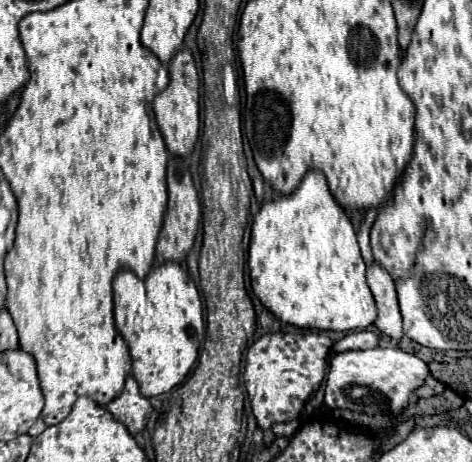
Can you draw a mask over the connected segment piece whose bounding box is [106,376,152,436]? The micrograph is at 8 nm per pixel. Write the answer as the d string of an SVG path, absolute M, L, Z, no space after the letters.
M128 376L126 378L126 386L124 386L124 392L112 400L106 410L126 426L126 430L136 436L140 434L144 428L146 428L146 422L152 414L152 406L150 402L140 394L138 390L138 382Z

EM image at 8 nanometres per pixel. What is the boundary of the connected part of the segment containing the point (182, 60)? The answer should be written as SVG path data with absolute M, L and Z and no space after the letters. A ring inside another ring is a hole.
M180 50L176 52L176 56L170 60L168 64L168 76L170 76L170 84L164 92L160 92L154 98L154 114L156 114L156 122L158 128L164 136L166 148L174 154L174 156L188 156L198 140L198 128L200 128L200 80L198 80L198 70L194 64L194 58L190 54L190 50Z

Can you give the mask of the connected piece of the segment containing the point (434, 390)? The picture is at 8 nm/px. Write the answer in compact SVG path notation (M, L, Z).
M428 376L428 380L424 382L424 386L422 386L420 390L416 390L416 396L424 396L424 398L428 398L428 396L440 394L440 390L442 390L442 384L436 382L432 376Z

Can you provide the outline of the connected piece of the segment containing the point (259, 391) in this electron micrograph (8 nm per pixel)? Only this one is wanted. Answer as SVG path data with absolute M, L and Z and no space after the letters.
M302 330L294 334L264 334L258 338L246 354L244 382L252 402L252 412L258 420L258 428L264 434L264 444L274 442L272 424L296 420L306 400L320 388L324 380L332 340L326 332Z

